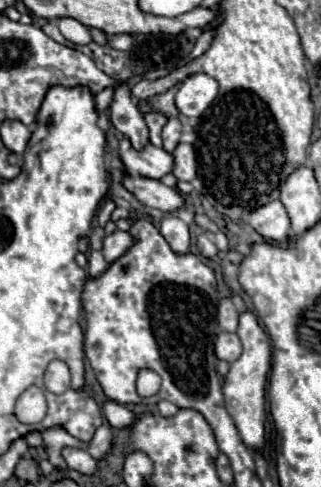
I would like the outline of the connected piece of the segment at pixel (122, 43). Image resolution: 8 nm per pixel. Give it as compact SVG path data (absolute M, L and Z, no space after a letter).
M110 35L110 37L108 37L108 43L110 43L114 49L128 51L128 49L132 47L132 37L130 37L130 35Z

